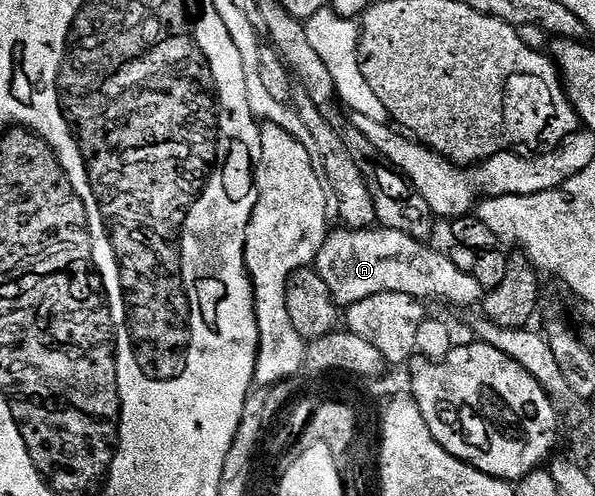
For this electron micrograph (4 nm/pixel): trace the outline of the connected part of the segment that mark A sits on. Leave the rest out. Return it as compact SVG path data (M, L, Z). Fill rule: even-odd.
M382 225L361 228L359 230L332 230L324 239L315 262L314 270L329 285L331 298L339 305L350 305L365 301L377 293L405 293L420 301L444 299L447 303L456 303L459 307L469 307L484 298L481 285L469 273L461 273L453 265L450 254L434 251L422 239L389 229Z

